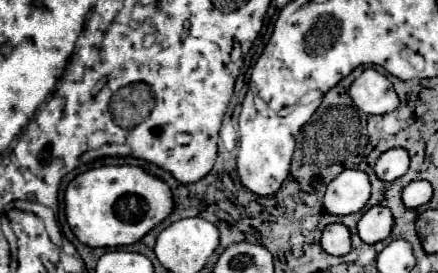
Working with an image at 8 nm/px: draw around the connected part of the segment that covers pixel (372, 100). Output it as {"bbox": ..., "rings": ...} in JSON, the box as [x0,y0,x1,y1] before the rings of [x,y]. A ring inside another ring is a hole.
{"bbox":[351,69,399,115],"rings":[[[365,69],[355,79],[351,85],[351,97],[361,111],[371,115],[385,115],[399,107],[399,97],[391,81],[375,69]]]}

